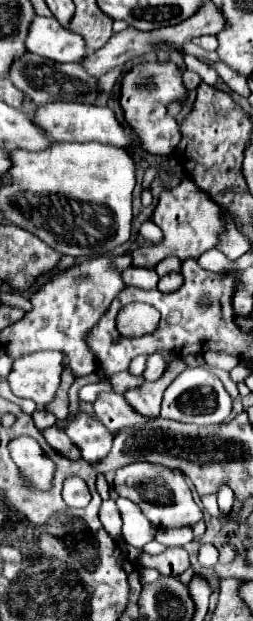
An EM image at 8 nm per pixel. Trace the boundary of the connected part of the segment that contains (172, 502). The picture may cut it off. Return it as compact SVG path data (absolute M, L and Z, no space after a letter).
M132 463L130 467L122 467L116 471L114 489L120 497L134 501L156 529L170 529L182 525L192 527L202 519L202 511L192 499L186 477L178 469L168 469L162 465L154 467L152 463Z

